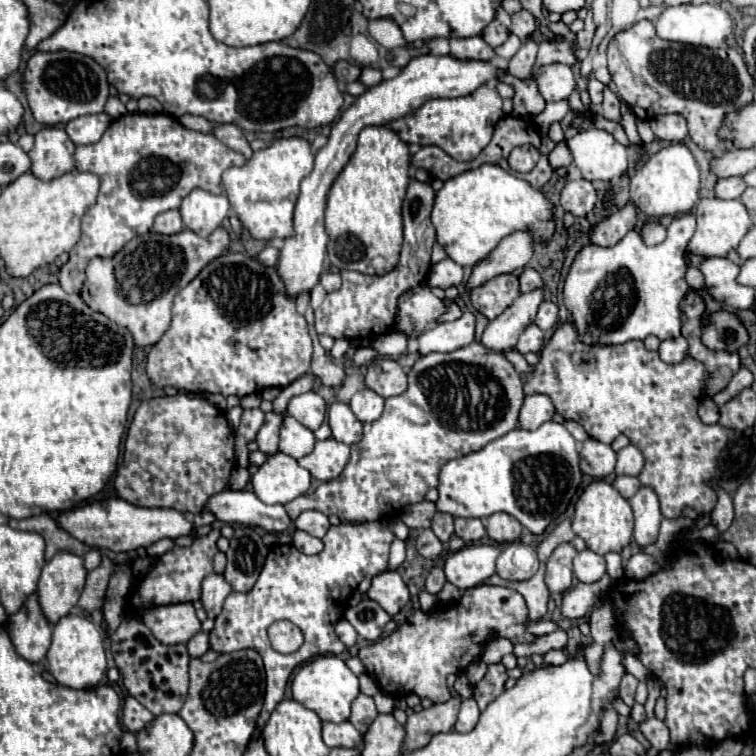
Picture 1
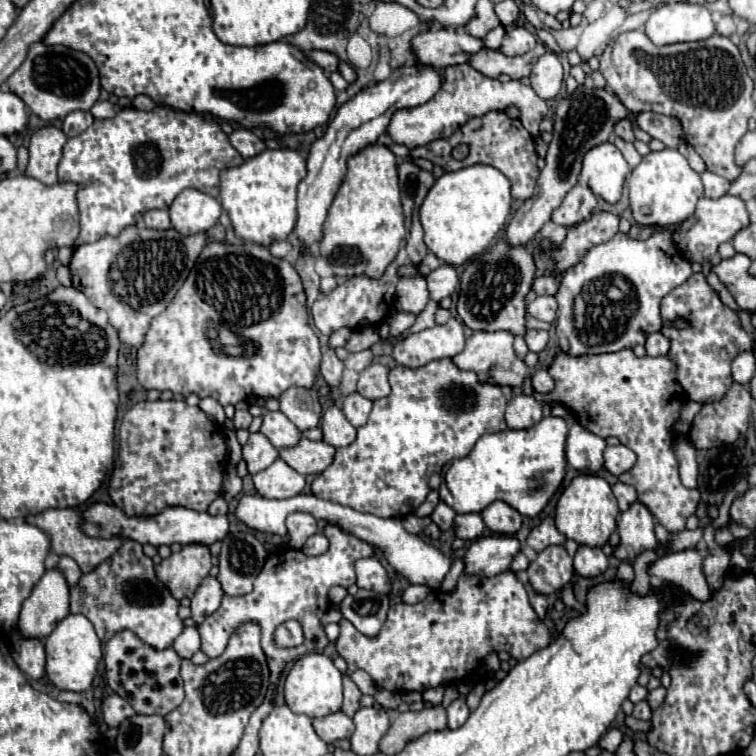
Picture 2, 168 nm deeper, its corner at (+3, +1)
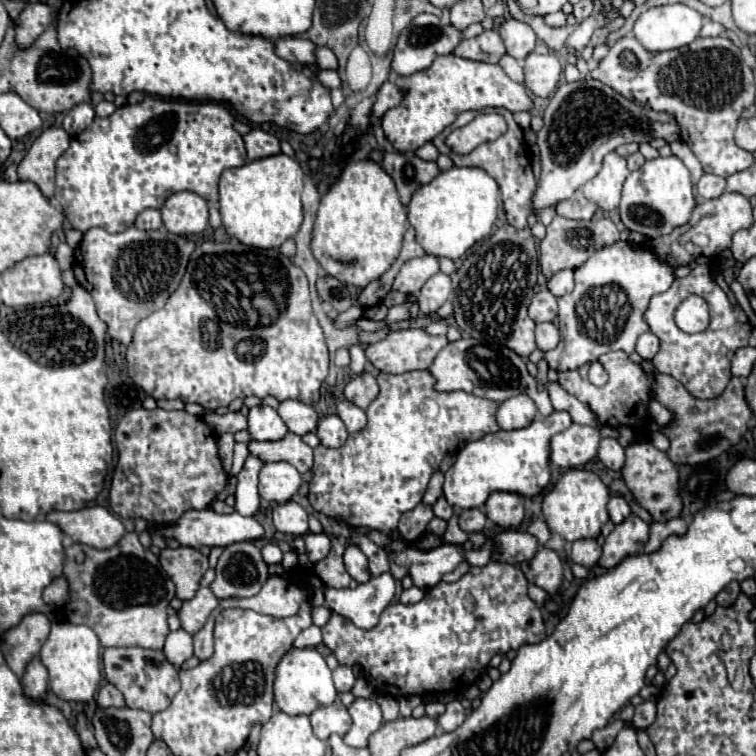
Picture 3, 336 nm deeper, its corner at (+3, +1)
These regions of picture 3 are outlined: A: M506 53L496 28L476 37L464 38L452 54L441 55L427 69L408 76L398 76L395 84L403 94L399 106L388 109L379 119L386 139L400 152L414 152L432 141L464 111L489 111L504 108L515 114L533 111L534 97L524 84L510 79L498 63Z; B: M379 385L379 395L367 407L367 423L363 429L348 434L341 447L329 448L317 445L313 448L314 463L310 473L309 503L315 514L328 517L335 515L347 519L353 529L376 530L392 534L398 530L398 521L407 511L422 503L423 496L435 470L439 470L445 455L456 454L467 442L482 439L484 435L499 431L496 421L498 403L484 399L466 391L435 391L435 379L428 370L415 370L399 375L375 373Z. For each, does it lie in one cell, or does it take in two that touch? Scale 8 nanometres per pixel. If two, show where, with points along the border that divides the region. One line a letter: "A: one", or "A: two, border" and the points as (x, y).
A: two, border (452, 54), (473, 60), (497, 63)
B: one

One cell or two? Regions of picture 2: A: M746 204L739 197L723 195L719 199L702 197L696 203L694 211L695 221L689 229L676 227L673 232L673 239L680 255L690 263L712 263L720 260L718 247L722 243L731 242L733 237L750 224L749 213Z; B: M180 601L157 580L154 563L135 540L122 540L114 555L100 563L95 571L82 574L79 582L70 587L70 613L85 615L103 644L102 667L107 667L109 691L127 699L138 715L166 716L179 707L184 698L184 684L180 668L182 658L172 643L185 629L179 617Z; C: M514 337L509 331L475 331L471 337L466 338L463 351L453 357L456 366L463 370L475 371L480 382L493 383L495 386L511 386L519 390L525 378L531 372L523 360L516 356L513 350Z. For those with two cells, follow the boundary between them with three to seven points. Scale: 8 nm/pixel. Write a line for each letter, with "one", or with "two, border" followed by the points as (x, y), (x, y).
A: one
B: two, border (103, 645), (119, 629), (127, 628), (156, 648), (161, 649), (171, 646)
C: one

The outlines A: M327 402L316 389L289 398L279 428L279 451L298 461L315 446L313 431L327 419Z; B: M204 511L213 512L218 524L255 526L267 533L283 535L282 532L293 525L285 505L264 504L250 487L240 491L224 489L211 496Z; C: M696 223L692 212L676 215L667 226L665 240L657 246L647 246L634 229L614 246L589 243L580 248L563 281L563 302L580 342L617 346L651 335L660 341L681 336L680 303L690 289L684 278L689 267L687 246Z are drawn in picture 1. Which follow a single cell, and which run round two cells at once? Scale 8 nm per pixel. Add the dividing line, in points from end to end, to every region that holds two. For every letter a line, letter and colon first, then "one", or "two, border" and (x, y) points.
A: two, border (286, 414), (291, 415), (312, 431)
B: one
C: one

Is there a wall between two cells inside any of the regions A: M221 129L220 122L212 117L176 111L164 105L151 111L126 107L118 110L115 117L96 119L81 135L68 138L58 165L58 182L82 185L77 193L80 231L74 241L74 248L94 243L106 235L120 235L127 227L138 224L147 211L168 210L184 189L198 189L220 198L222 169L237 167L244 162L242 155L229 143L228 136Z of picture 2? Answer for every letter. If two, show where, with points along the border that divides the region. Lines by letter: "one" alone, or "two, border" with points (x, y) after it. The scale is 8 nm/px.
A: one

